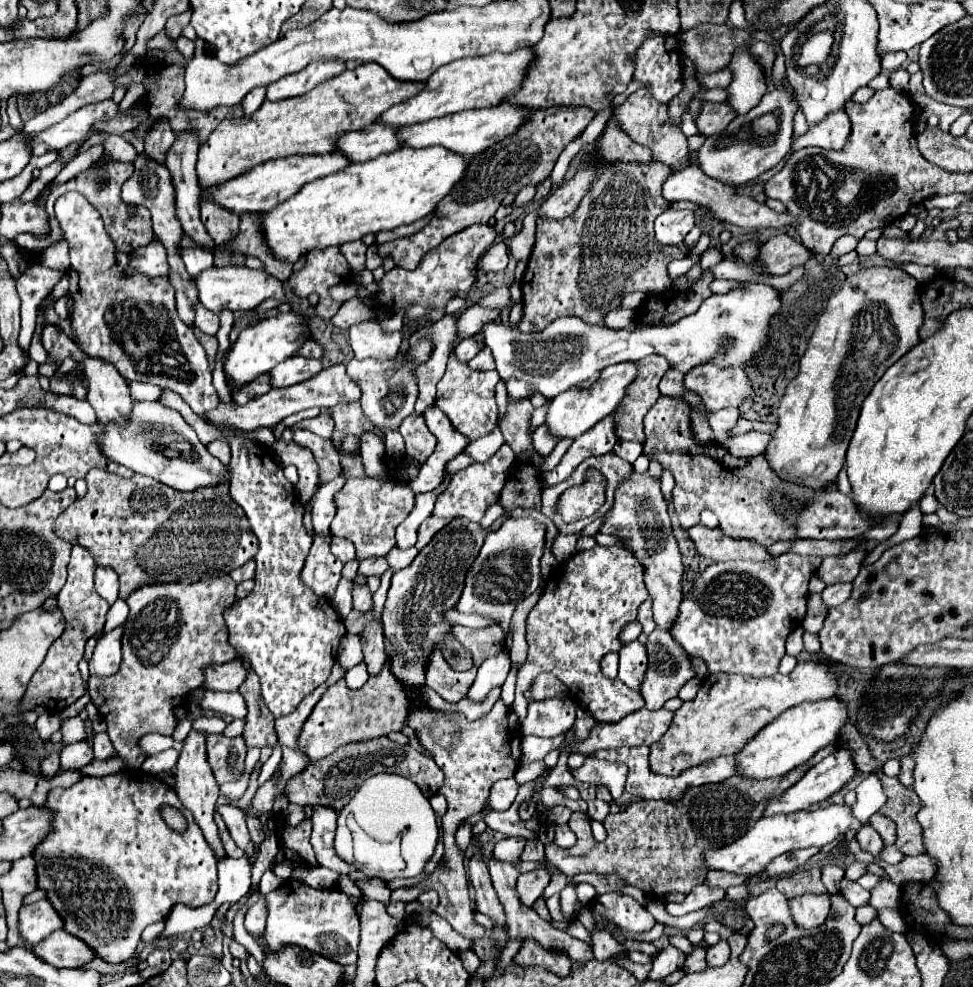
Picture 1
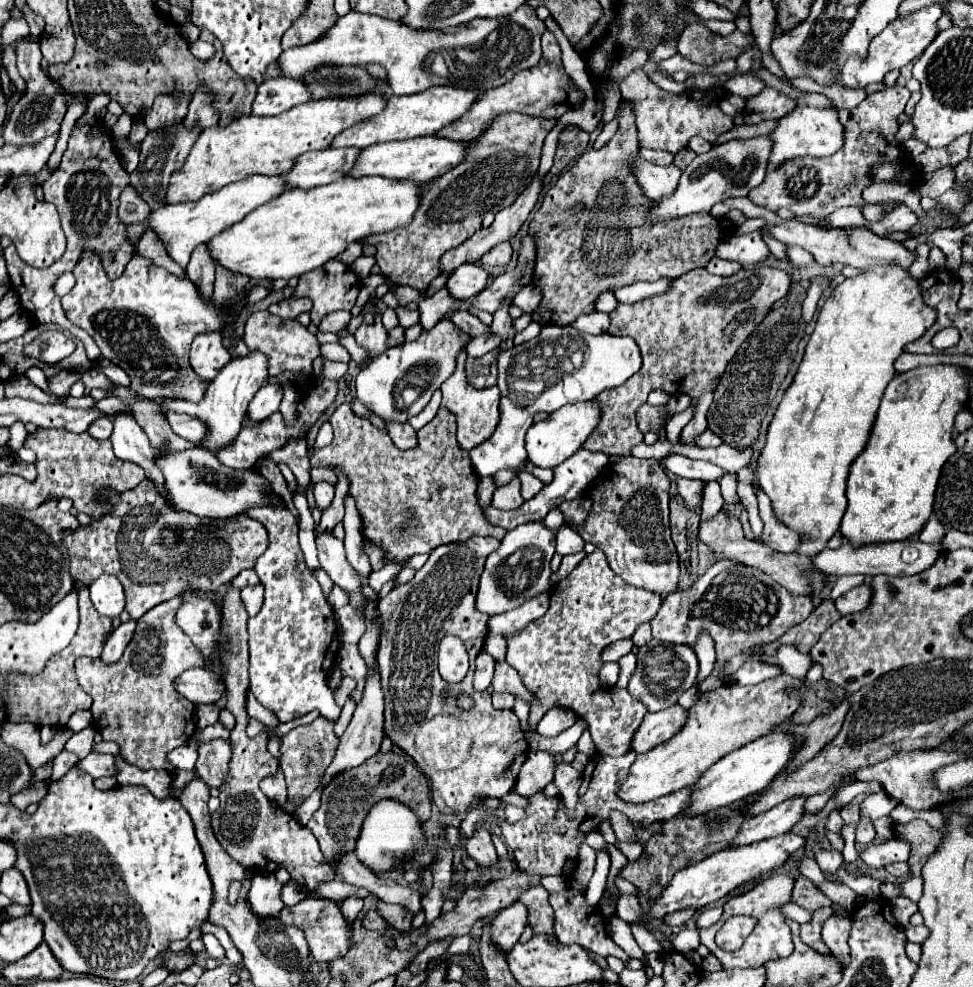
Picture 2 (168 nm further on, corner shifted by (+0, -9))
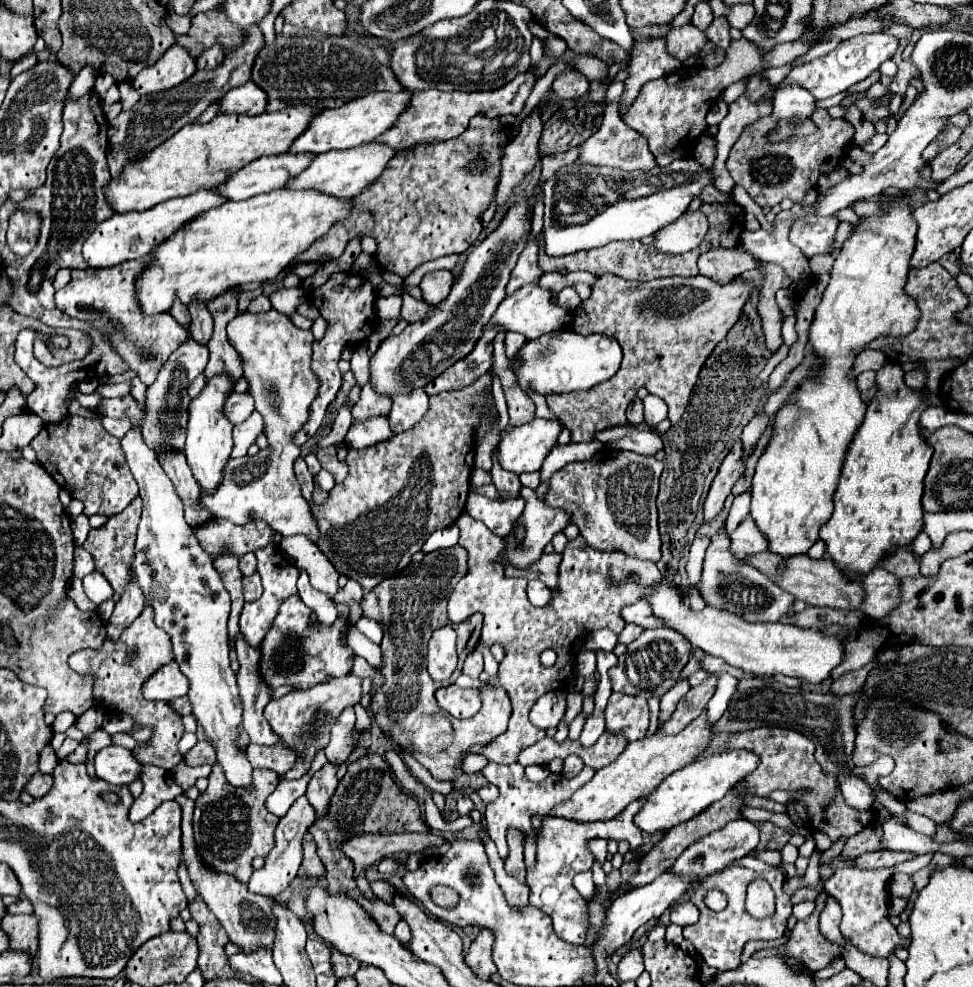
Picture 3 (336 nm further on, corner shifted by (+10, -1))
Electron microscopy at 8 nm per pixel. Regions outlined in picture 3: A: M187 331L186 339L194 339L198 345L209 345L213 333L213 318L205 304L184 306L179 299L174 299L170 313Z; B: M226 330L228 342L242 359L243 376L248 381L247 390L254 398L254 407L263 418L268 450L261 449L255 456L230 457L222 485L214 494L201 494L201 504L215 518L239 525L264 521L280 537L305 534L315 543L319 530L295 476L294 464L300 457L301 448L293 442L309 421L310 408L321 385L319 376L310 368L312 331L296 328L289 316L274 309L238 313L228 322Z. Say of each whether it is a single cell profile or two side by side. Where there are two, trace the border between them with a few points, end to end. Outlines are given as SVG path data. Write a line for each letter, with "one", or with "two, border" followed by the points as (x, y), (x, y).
A: two, border (187, 307), (190, 317), (189, 329), (191, 338)
B: one

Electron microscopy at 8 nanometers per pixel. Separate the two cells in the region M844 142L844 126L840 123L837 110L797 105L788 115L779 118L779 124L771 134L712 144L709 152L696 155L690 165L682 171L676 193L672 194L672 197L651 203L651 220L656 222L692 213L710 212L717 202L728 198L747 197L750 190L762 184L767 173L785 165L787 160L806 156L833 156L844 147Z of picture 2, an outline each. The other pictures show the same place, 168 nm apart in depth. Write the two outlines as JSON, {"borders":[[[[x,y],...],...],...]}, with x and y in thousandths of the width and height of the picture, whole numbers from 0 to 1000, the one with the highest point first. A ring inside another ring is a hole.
{"borders":[[[[819,106],[810,117],[801,120],[801,126],[792,134],[793,156],[788,167],[788,175],[795,174],[809,162],[820,159],[849,160],[856,158],[867,149],[868,133],[863,125],[862,113],[858,110],[844,110],[832,106]]],[[[792,136],[779,137],[770,141],[752,141],[738,147],[732,146],[729,154],[715,157],[709,167],[701,173],[697,191],[691,200],[669,206],[669,223],[674,225],[711,216],[730,215],[737,205],[748,201],[768,200],[771,193],[781,188],[785,183],[793,150]]]]}

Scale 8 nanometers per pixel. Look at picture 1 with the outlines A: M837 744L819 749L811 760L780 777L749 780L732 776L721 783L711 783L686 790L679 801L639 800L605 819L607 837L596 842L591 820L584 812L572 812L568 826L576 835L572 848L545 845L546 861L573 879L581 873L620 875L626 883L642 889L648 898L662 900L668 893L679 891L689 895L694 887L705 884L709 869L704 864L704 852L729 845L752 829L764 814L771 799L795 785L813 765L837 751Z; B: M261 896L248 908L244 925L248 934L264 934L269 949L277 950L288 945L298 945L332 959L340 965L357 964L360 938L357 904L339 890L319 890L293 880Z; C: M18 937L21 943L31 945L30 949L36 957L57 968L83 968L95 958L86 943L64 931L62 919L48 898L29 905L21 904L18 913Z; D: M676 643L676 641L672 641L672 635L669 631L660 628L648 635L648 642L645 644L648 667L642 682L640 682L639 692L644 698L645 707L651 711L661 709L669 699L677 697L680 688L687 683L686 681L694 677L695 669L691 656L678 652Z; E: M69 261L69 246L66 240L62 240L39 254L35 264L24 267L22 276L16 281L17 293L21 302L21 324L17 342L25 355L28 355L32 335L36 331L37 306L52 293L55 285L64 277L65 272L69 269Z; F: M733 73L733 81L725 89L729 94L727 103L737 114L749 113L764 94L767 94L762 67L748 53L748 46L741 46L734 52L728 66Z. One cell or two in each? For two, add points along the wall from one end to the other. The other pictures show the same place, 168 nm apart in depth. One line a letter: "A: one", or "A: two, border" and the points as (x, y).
A: one
B: two, border (265, 896), (267, 914), (264, 933)
C: two, border (62, 928), (52, 931), (42, 940), (31, 946)
D: one
E: two, border (38, 261), (51, 268), (64, 272)
F: one

